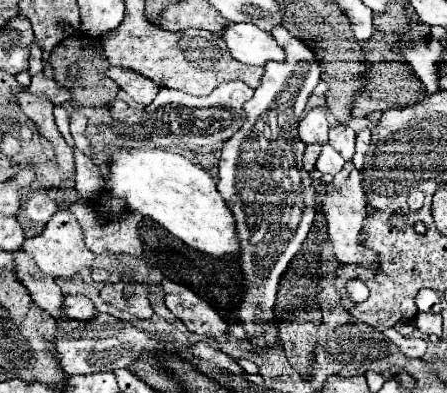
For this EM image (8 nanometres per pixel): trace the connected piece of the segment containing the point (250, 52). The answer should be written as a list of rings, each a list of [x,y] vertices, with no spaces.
[[[252,23],[228,25],[222,31],[222,37],[232,57],[240,63],[264,67],[270,61],[282,63],[282,59],[286,59],[286,53],[282,53],[282,47],[278,47],[276,39],[268,31],[262,31]]]

